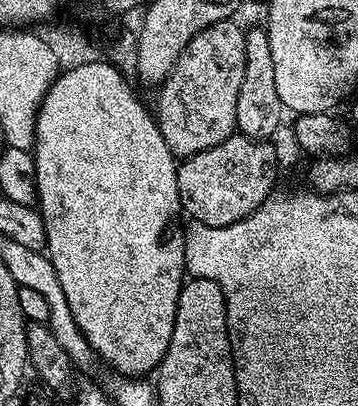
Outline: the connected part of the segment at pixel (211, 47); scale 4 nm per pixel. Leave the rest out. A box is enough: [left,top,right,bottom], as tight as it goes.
[155,20,245,160]

